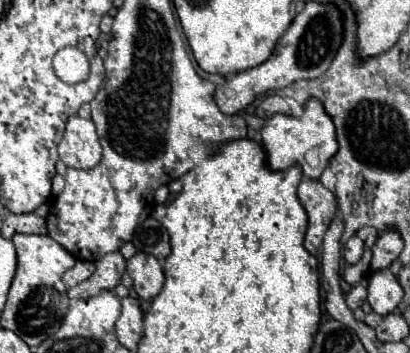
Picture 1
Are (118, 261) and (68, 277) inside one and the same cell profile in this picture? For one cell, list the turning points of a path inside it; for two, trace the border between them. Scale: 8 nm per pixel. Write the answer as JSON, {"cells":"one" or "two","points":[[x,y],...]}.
{"cells":"two","points":[[68,287],[76,286],[77,284],[83,282],[83,280],[88,280],[91,277],[91,274],[93,274],[94,269],[96,269],[96,263]]}

